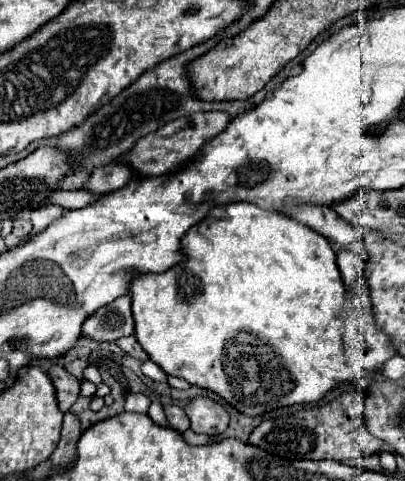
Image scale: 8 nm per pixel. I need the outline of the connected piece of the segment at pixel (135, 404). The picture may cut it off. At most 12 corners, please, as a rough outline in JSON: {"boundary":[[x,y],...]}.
{"boundary":[[129,394],[125,412],[145,414],[151,400],[145,394]]}

